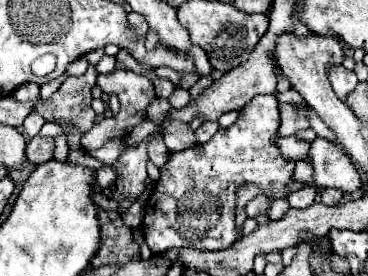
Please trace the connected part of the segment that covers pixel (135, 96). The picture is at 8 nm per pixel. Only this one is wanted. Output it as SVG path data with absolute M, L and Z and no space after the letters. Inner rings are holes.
M112 71L106 75L98 75L98 85L104 93L116 93L120 99L120 111L118 115L110 117L110 119L102 119L100 123L96 123L88 133L82 135L82 145L86 151L92 149L100 149L108 139L124 139L136 125L140 125L146 119L146 107L156 99L156 91L154 85L148 77L138 75L134 71Z

